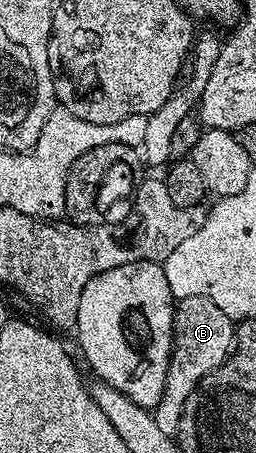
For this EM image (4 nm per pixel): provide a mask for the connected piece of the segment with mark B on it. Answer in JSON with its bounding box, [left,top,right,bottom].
[154,296,234,435]

